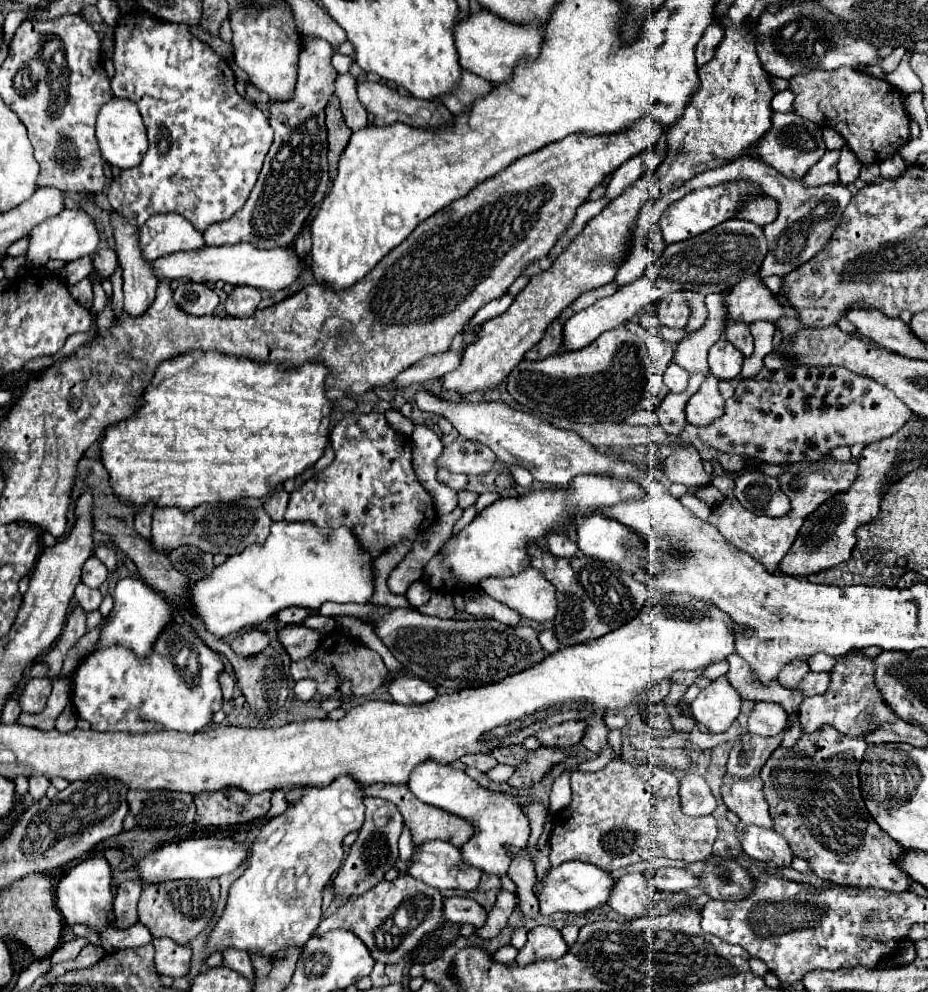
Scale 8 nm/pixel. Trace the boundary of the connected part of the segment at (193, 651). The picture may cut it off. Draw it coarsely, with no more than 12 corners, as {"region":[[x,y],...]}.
{"region":[[185,623],[151,657],[123,645],[75,671],[93,731],[197,733],[221,655]]}

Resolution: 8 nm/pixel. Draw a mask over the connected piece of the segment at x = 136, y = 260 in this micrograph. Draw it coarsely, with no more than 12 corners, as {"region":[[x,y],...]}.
{"region":[[111,211],[125,309],[141,315],[157,277],[143,261],[139,229]]}

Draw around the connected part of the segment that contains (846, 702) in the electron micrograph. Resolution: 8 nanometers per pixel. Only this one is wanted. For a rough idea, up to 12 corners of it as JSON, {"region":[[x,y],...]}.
{"region":[[837,659],[831,689],[805,697],[805,733],[849,737],[893,721],[873,683],[873,661]]}

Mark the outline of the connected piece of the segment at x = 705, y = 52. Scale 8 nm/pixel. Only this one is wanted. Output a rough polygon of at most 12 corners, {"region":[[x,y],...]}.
{"region":[[717,23],[705,31],[697,45],[697,67],[711,61],[723,39]]}

